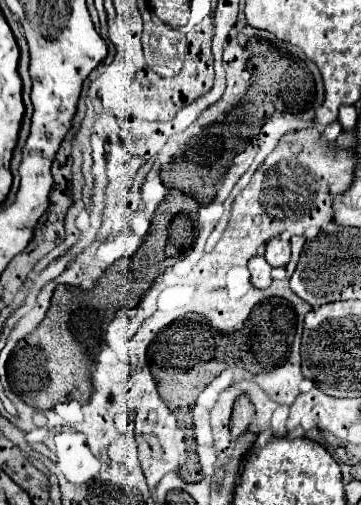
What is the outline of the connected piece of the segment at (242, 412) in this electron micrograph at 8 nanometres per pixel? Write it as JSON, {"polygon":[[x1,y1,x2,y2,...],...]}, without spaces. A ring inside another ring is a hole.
{"polygon":[[239,396,235,400,235,408,231,414,231,424,229,424,231,436,245,436,253,416,255,416,255,406,249,400,249,396]]}

